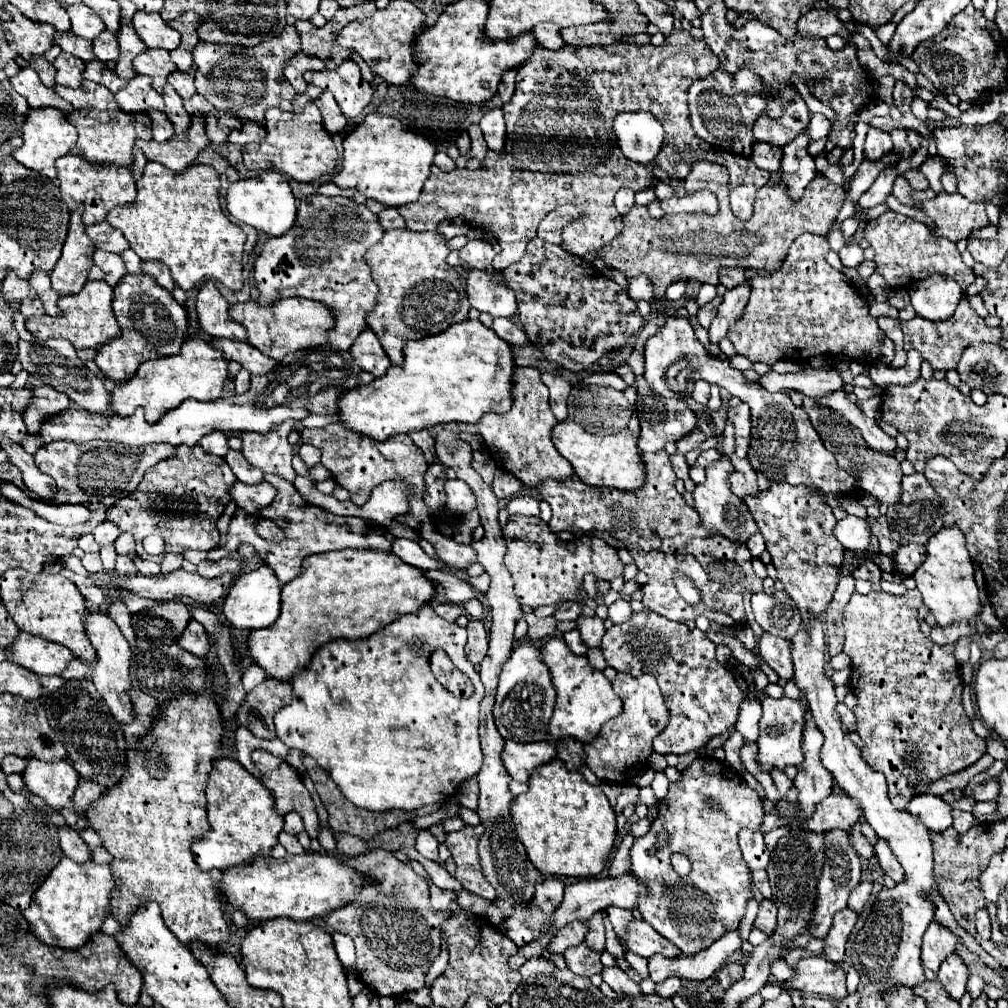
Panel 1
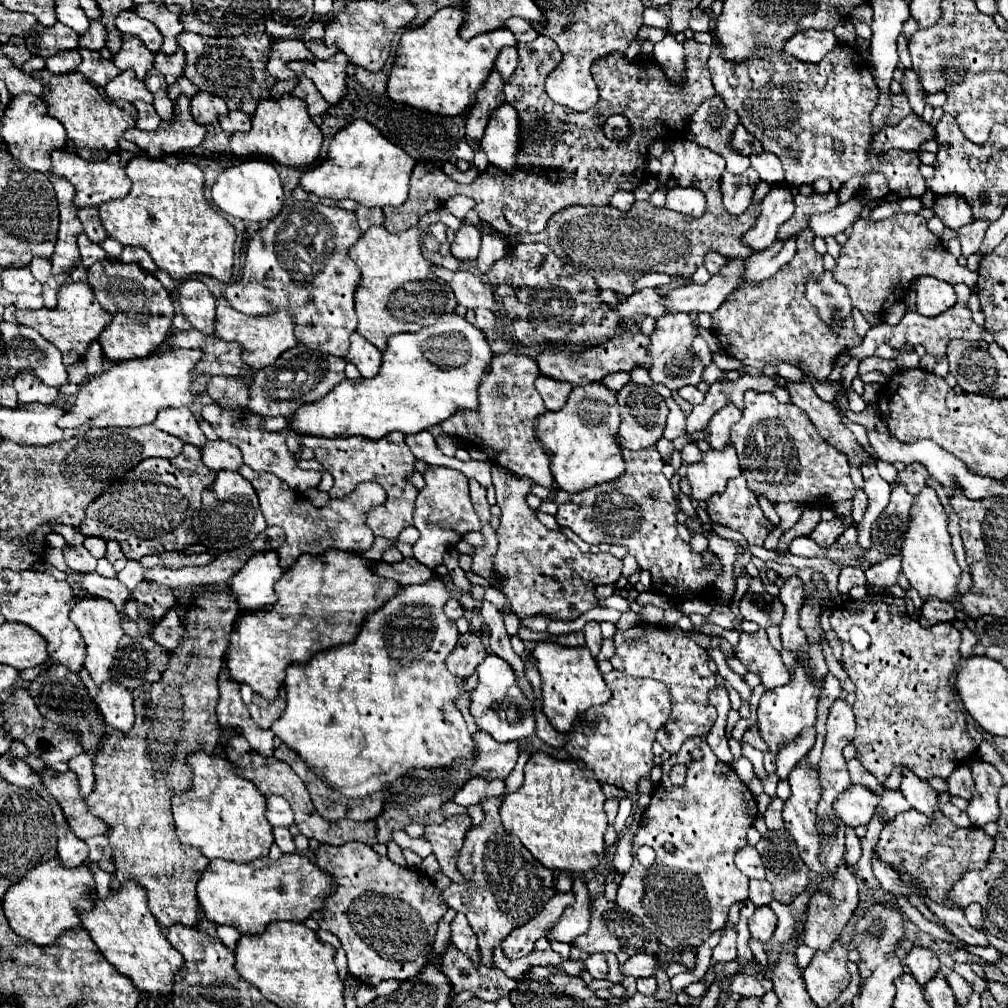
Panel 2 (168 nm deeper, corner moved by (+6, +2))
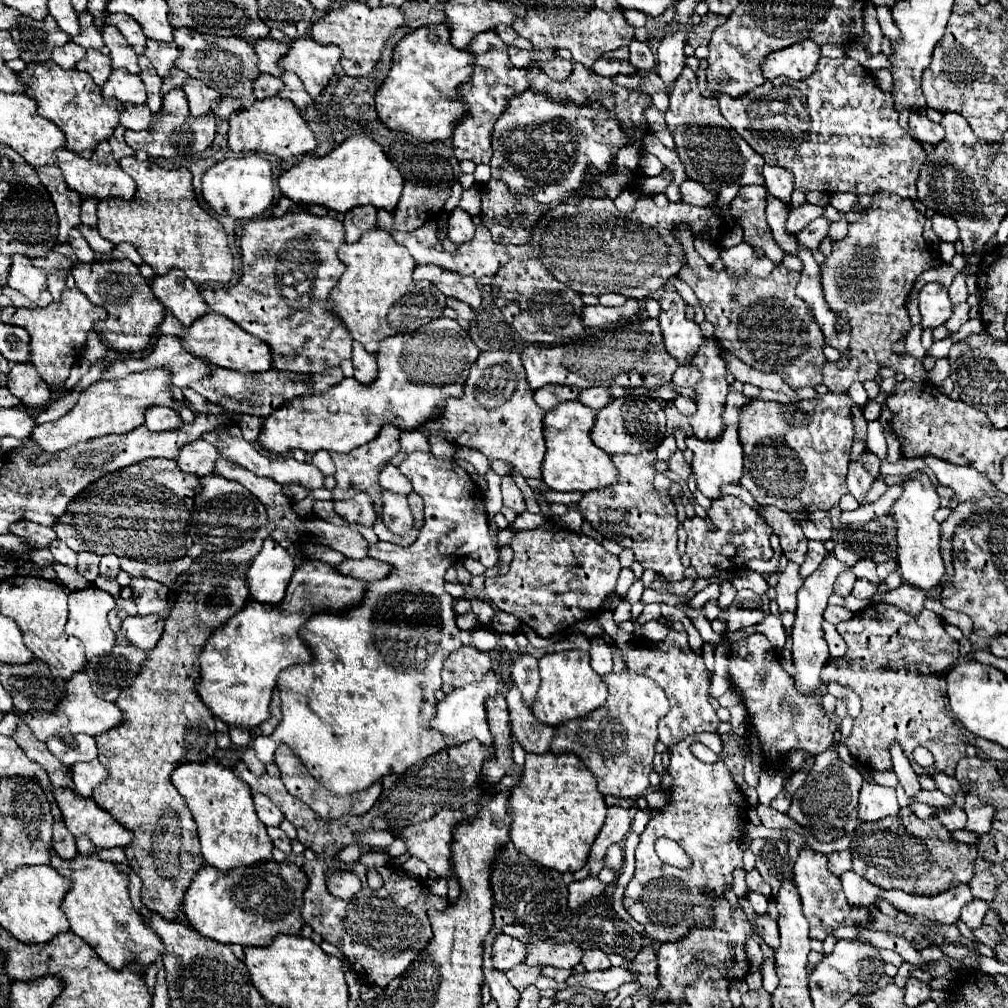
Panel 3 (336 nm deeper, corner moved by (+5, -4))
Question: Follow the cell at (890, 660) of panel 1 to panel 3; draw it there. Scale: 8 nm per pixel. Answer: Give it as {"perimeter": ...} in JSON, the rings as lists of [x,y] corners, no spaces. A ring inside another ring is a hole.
{"perimeter":[[[872,603],[866,609],[858,611],[852,619],[838,623],[838,633],[844,637],[848,651],[840,659],[830,657],[830,661],[826,663],[826,669],[822,669],[822,689],[816,695],[826,695],[826,685],[834,681],[834,683],[840,683],[852,689],[862,699],[862,711],[854,719],[852,733],[846,739],[846,747],[850,749],[852,757],[860,765],[874,769],[874,771],[892,769],[888,747],[890,743],[898,741],[918,775],[934,775],[938,771],[946,775],[954,775],[958,761],[966,755],[968,739],[964,731],[956,727],[956,719],[948,713],[946,701],[944,701],[944,691],[946,691],[944,675],[948,673],[952,665],[958,663],[960,653],[958,653],[958,641],[954,641],[944,631],[942,617],[938,617],[936,613],[928,609],[924,609],[922,613],[918,613],[918,617],[914,617],[886,603]],[[916,747],[926,747],[934,755],[934,763],[930,767],[920,767],[914,761],[912,751]]]}

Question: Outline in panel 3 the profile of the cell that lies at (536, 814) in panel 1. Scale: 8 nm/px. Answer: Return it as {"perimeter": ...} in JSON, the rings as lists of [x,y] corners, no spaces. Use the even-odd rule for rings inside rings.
{"perimeter":[[[542,753],[526,755],[524,773],[520,783],[510,793],[510,813],[512,813],[512,829],[510,839],[518,853],[524,853],[528,859],[556,869],[560,873],[564,871],[578,871],[586,865],[590,847],[598,835],[598,831],[604,825],[606,819],[606,803],[604,795],[596,787],[596,779],[592,773],[586,771],[586,765],[582,765],[580,757],[574,757],[574,753]]]}

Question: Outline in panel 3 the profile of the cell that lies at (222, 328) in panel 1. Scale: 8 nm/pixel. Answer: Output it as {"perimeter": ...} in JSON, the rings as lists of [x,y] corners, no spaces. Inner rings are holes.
{"perimeter":[[[170,269],[164,275],[152,277],[150,287],[156,299],[162,301],[162,305],[184,327],[190,327],[198,317],[208,311],[198,287],[180,269]]]}

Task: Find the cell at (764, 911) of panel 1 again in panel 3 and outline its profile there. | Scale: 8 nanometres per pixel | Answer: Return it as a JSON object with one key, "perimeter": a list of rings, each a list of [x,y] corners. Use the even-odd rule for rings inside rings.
{"perimeter":[[[768,915],[756,917],[756,933],[766,941],[768,947],[778,949],[780,939],[778,939],[778,925],[776,925],[774,919],[770,919]]]}

